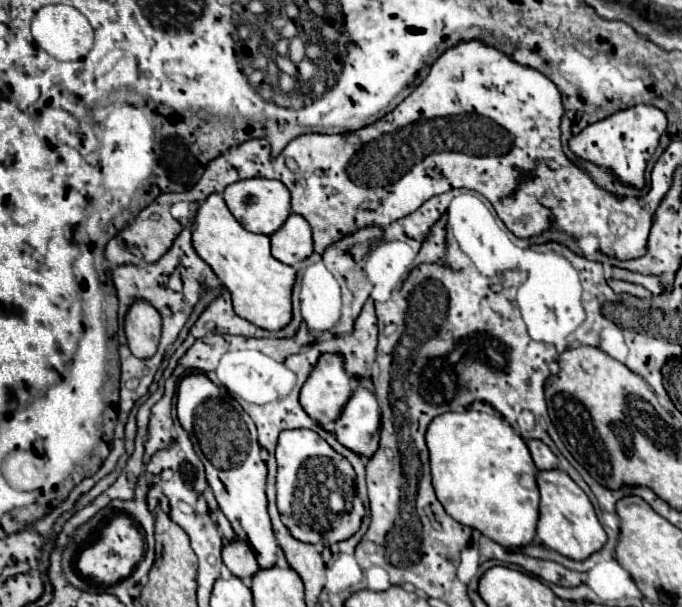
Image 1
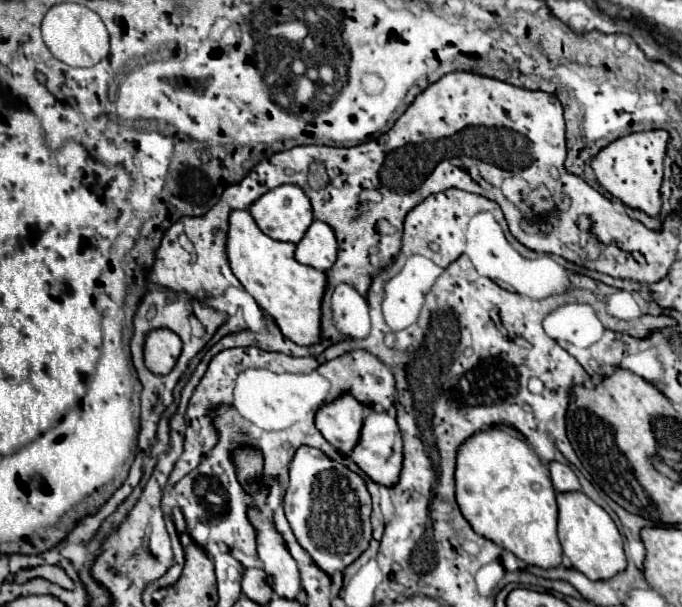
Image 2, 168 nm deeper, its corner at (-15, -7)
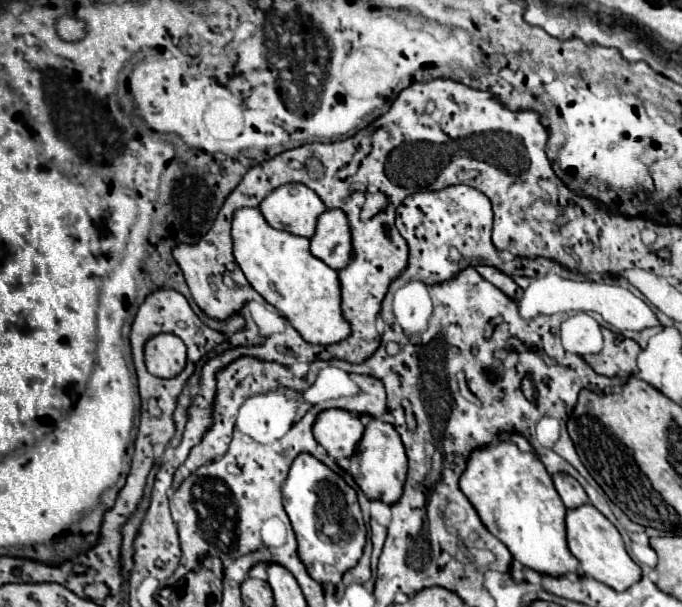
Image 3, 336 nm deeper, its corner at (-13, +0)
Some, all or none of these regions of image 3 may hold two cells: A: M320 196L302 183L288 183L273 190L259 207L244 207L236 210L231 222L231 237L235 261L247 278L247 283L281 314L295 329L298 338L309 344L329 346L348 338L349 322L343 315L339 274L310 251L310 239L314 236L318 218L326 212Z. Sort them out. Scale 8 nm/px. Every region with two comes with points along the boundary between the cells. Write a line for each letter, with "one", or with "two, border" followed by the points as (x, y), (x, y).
A: two, border (259, 207), (261, 215), (273, 227), (285, 229), (309, 239)

